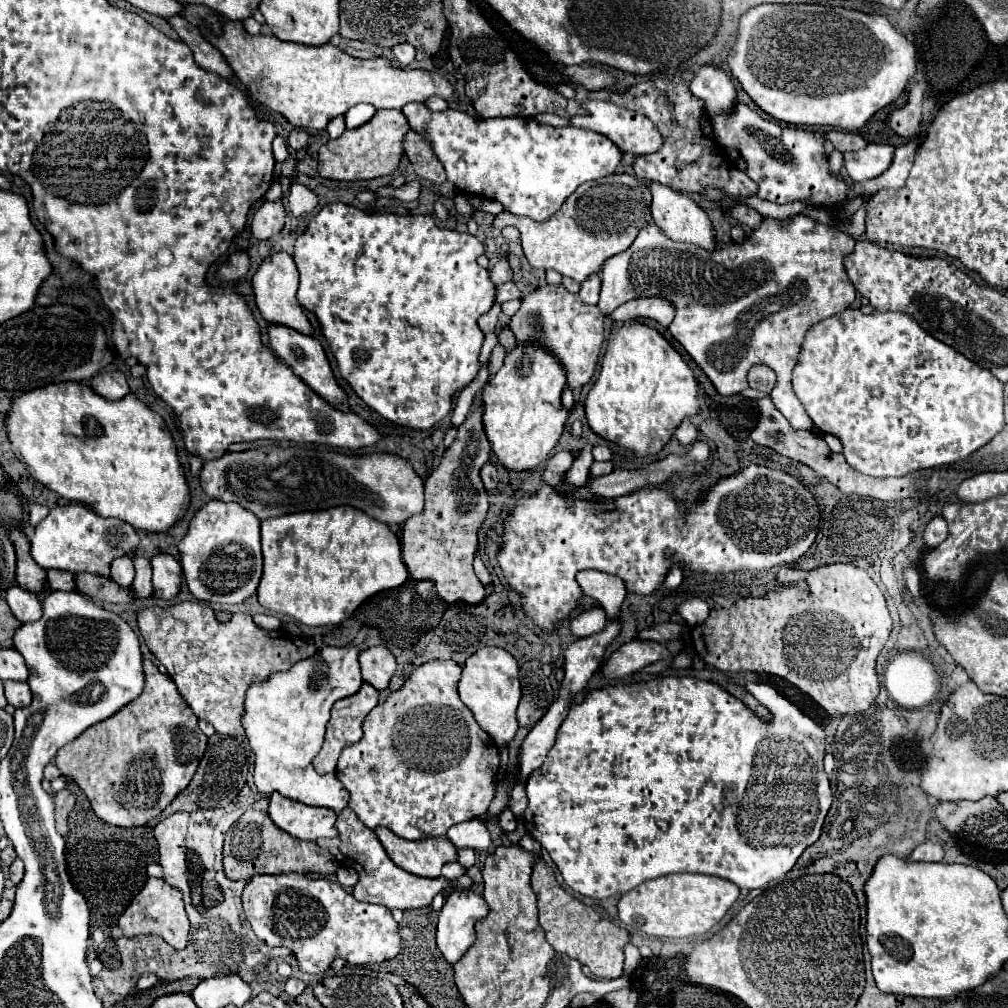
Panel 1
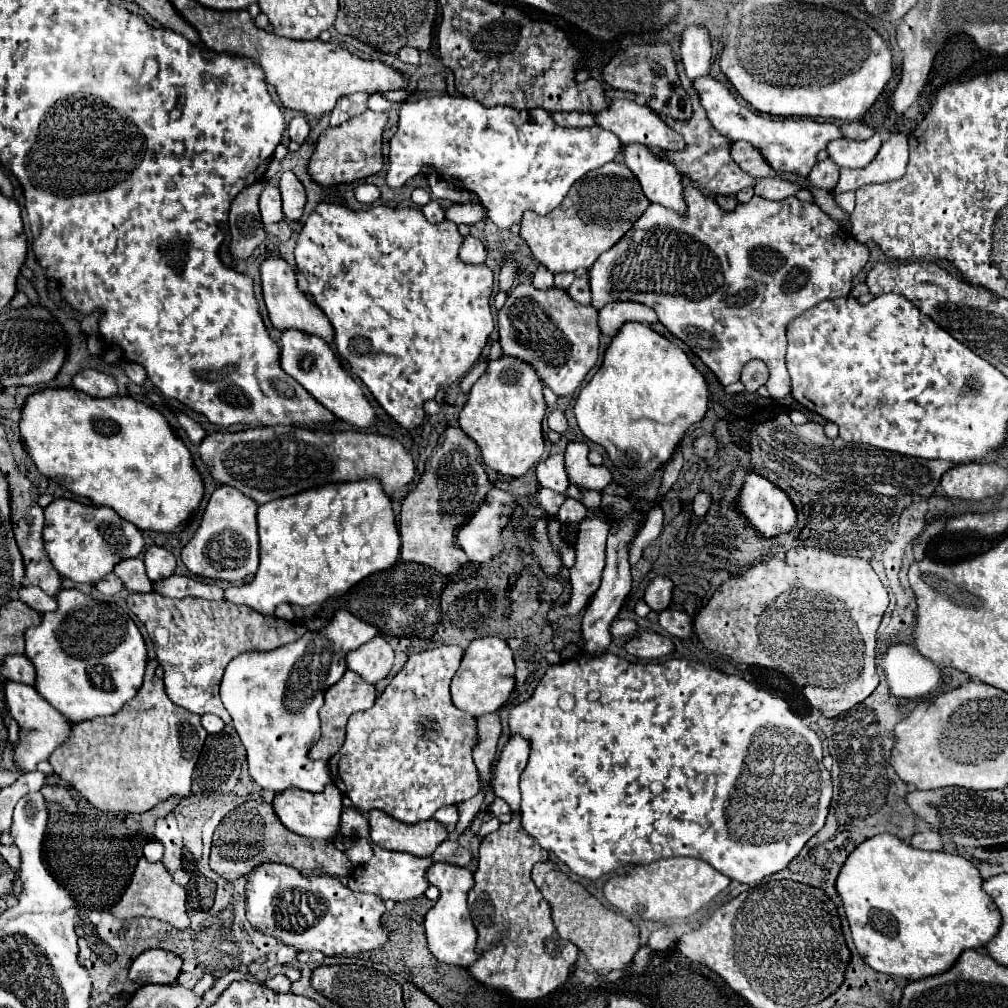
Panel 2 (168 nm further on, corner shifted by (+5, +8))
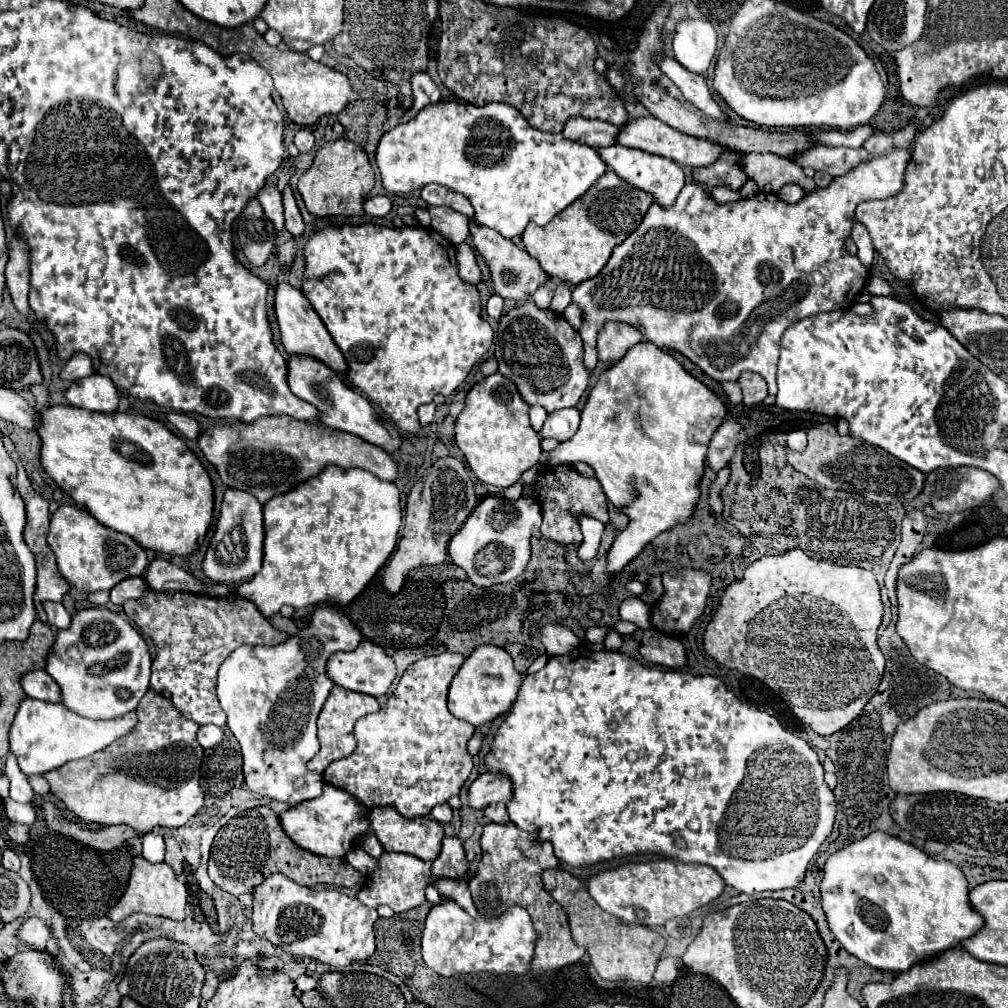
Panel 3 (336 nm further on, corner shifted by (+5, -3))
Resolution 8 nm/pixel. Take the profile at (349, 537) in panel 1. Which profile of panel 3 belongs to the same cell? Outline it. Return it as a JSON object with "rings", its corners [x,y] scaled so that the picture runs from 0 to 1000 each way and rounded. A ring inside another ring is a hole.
{"rings":[[[326,462],[316,474],[305,476],[305,480],[299,480],[293,488],[267,496],[261,502],[261,516],[261,563],[247,577],[237,579],[233,589],[251,597],[263,613],[273,611],[279,601],[344,601],[370,575],[392,546],[398,522],[396,486],[390,478],[376,476],[364,466],[338,466]]]}

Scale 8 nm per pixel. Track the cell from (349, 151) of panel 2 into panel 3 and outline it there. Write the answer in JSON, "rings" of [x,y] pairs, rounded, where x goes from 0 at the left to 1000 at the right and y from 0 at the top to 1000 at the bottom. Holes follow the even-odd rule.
{"rings":[[[334,137],[330,141],[324,141],[314,151],[309,167],[297,177],[297,190],[301,194],[301,200],[307,210],[313,214],[350,214],[350,212],[362,212],[360,210],[360,198],[372,185],[372,171],[366,161],[364,151],[358,143],[342,137]]]}

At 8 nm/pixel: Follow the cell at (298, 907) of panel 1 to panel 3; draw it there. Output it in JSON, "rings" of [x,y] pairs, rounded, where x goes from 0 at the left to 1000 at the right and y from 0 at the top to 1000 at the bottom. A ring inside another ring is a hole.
{"rings":[[[281,867],[265,869],[253,883],[251,883],[251,925],[255,929],[265,931],[271,938],[279,940],[281,944],[297,950],[311,950],[314,954],[326,956],[332,962],[346,958],[352,952],[364,952],[372,944],[372,925],[370,917],[376,911],[374,903],[360,899],[354,891],[342,889],[336,883],[311,883],[305,879],[297,879]]]}

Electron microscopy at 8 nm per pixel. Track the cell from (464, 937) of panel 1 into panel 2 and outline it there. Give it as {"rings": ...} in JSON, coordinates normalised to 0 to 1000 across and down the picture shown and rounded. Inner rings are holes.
{"rings":[[[430,856],[424,862],[424,872],[428,878],[432,878],[438,888],[434,896],[424,904],[420,920],[422,920],[422,930],[424,930],[424,939],[428,947],[443,957],[453,957],[453,959],[465,959],[469,953],[475,951],[475,945],[471,941],[473,938],[473,922],[467,914],[465,900],[463,900],[463,886],[469,880],[469,866],[461,860],[445,858],[445,856]]]}

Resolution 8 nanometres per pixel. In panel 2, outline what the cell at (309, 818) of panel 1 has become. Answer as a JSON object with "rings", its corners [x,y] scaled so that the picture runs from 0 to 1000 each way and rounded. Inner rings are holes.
{"rings":[[[324,779],[318,787],[305,787],[299,783],[283,783],[273,789],[271,803],[277,814],[295,828],[307,832],[330,832],[336,826],[336,814],[340,807],[340,787],[332,779]]]}

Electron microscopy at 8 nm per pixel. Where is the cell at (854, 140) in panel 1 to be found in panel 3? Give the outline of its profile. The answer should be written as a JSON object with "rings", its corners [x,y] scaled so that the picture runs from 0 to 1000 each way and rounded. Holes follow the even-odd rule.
{"rings":[[[866,133],[858,139],[856,147],[862,151],[862,155],[872,155],[872,153],[878,153],[886,147],[884,143],[884,135],[882,133]]]}

